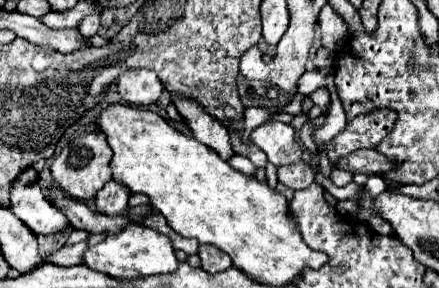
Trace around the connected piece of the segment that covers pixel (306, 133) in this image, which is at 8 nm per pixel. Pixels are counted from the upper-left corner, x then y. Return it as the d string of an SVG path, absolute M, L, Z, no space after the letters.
M306 123L304 127L301 129L300 138L302 143L304 143L304 147L307 147L307 149L313 153L313 155L318 154L318 148L316 144L312 140L312 132L314 130L314 127L311 123Z

